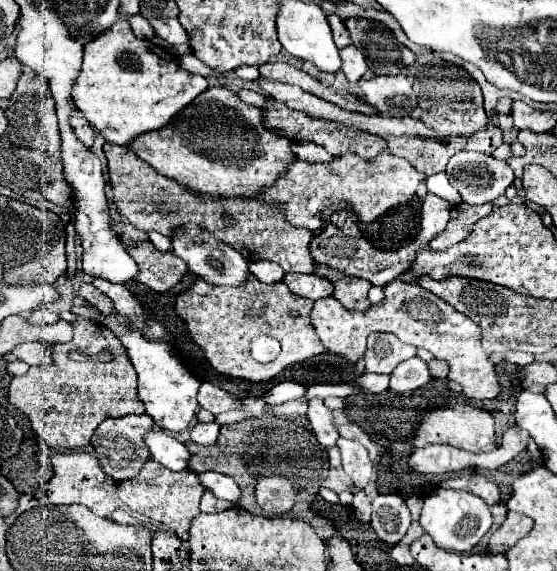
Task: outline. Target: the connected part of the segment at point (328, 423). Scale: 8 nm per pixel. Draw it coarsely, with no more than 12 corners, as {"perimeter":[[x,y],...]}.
{"perimeter":[[310,399],[312,433],[322,445],[336,445],[338,427],[324,399]]}

